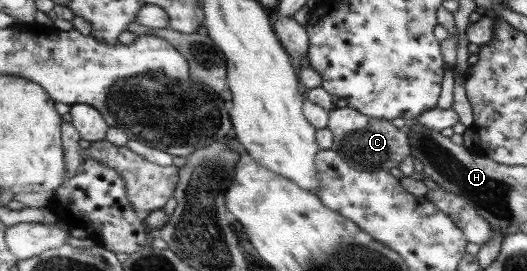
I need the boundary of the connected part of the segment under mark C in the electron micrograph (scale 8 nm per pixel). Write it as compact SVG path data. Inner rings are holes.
M349 106L335 107L329 112L328 128L333 132L333 151L357 170L389 171L394 167L399 168L406 157L411 156L412 146L409 145L406 130L395 127L390 121L366 116Z

